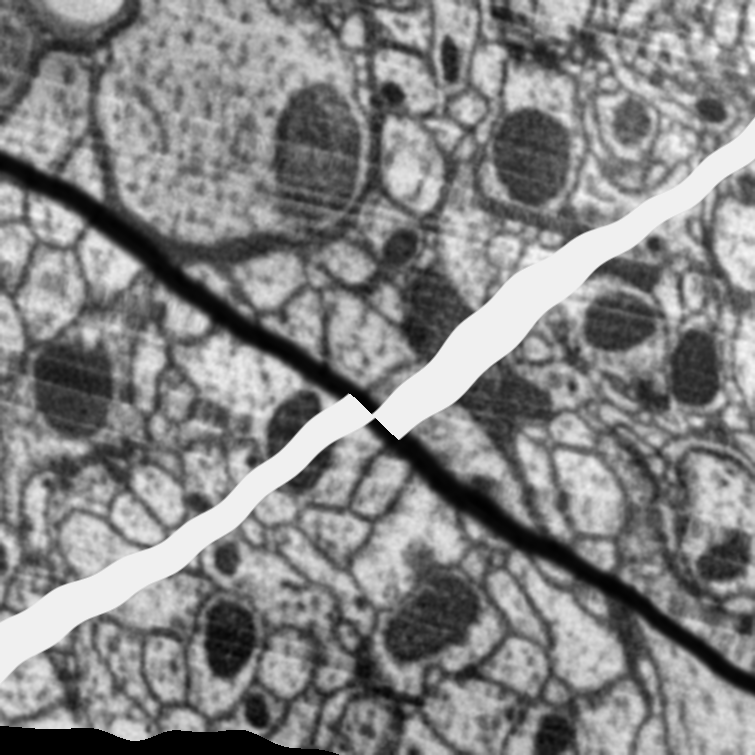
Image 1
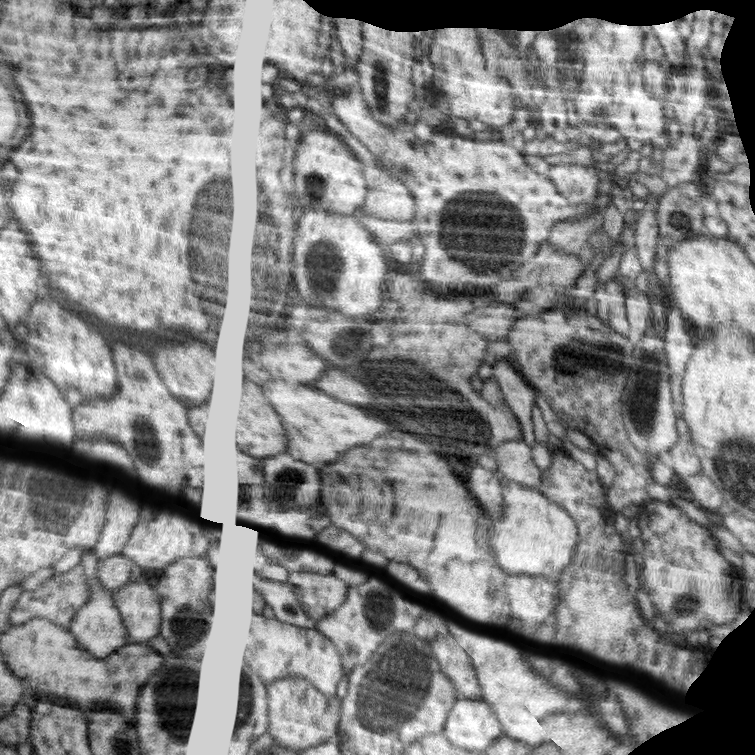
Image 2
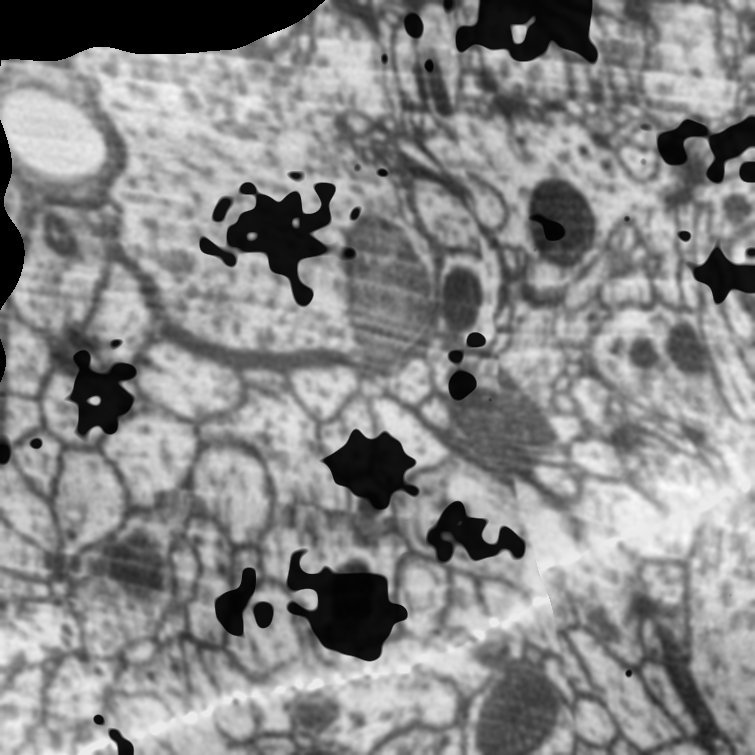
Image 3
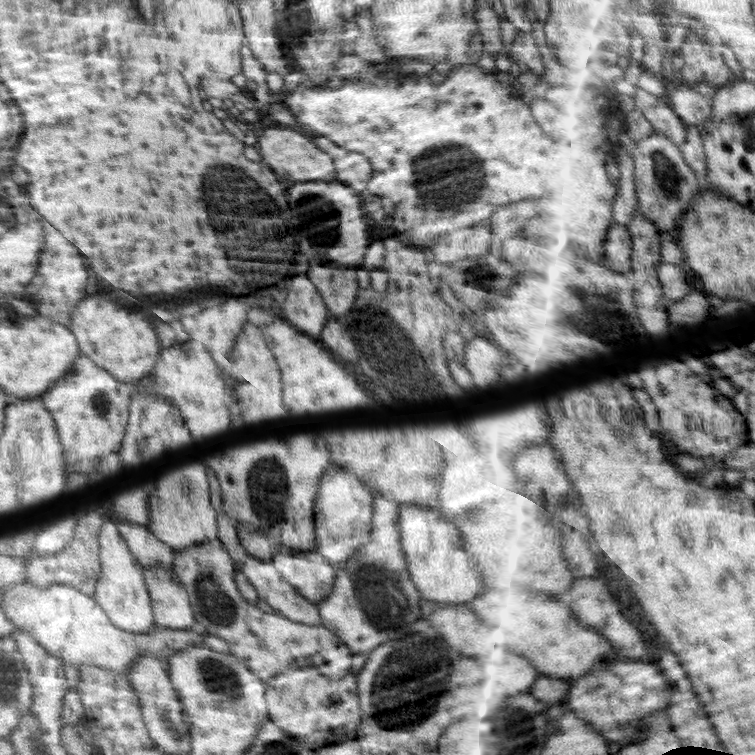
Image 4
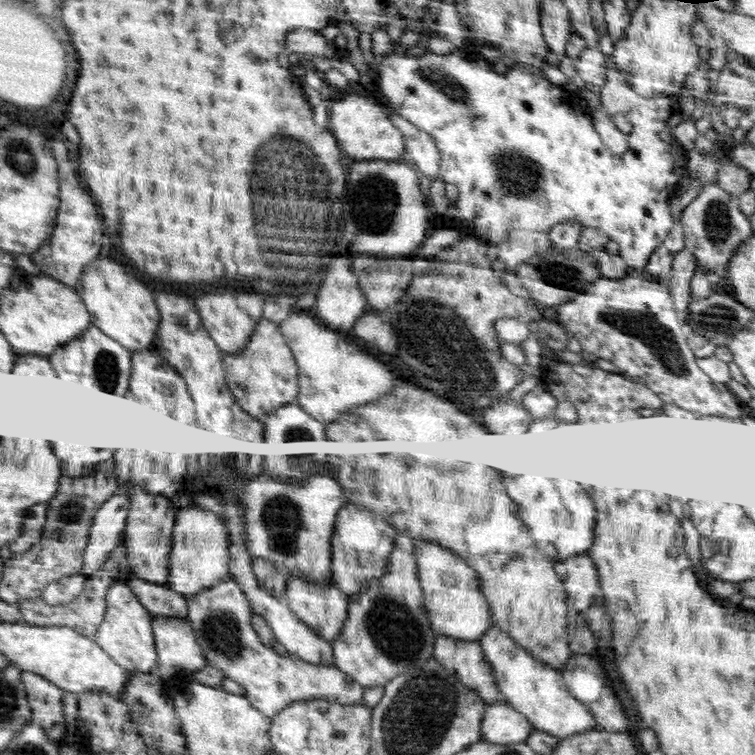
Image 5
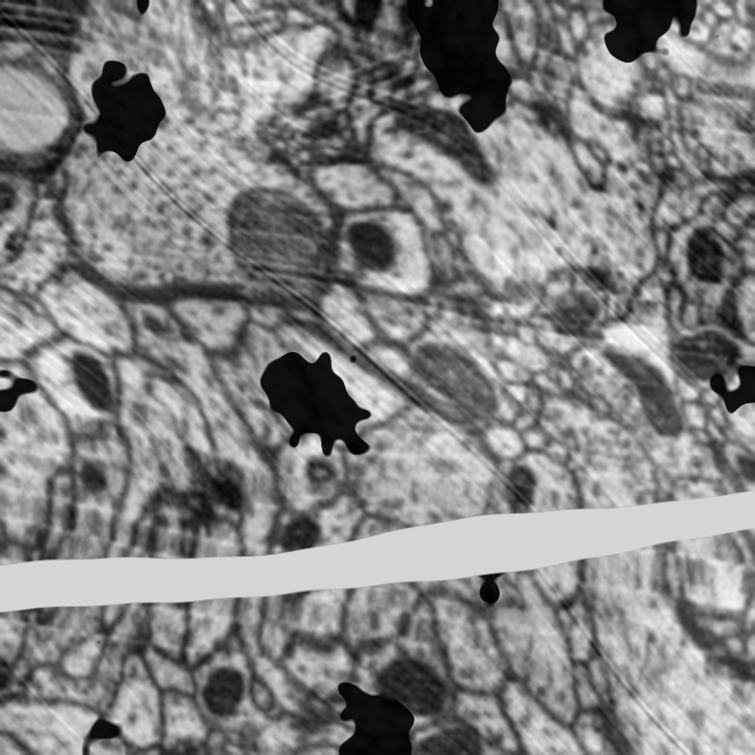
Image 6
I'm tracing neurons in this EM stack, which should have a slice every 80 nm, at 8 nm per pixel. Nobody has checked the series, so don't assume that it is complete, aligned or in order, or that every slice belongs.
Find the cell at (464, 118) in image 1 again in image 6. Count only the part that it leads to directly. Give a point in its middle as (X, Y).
(420, 201)

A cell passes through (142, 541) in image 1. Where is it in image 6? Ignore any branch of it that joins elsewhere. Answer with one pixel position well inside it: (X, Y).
(137, 713)

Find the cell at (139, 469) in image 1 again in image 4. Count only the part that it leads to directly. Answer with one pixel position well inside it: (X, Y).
(172, 607)

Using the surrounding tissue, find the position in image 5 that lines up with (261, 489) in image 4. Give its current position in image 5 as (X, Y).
(274, 525)

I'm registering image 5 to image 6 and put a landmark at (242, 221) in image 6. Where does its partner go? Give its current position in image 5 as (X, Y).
(262, 186)

